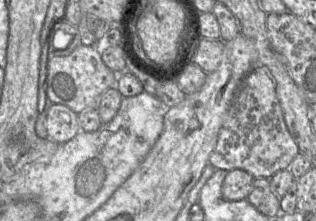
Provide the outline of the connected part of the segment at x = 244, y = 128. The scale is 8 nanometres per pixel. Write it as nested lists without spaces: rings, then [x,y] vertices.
[[[255,64],[241,81],[226,112],[209,164],[225,171],[241,169],[254,179],[270,179],[277,172],[288,170],[298,153],[298,147],[284,121],[275,82],[266,67]]]

